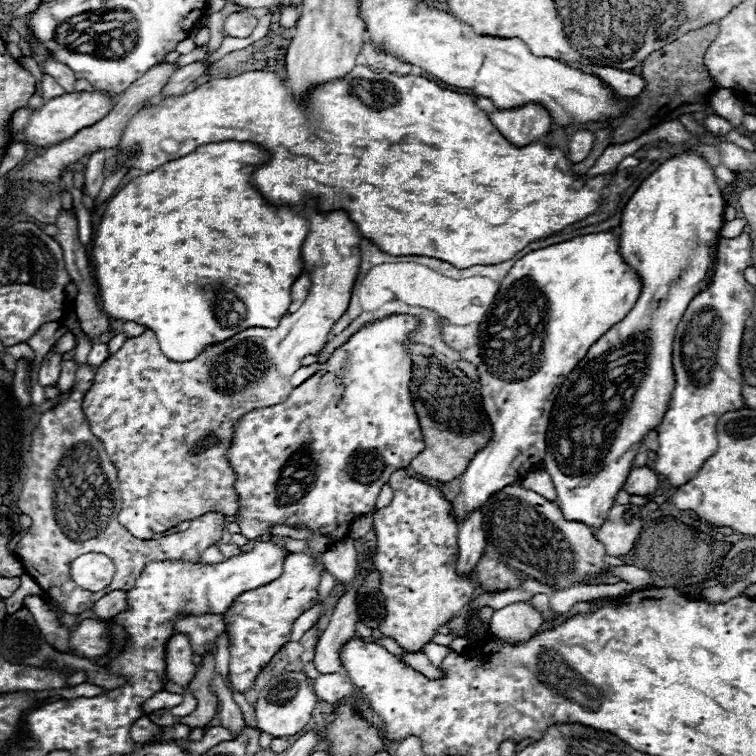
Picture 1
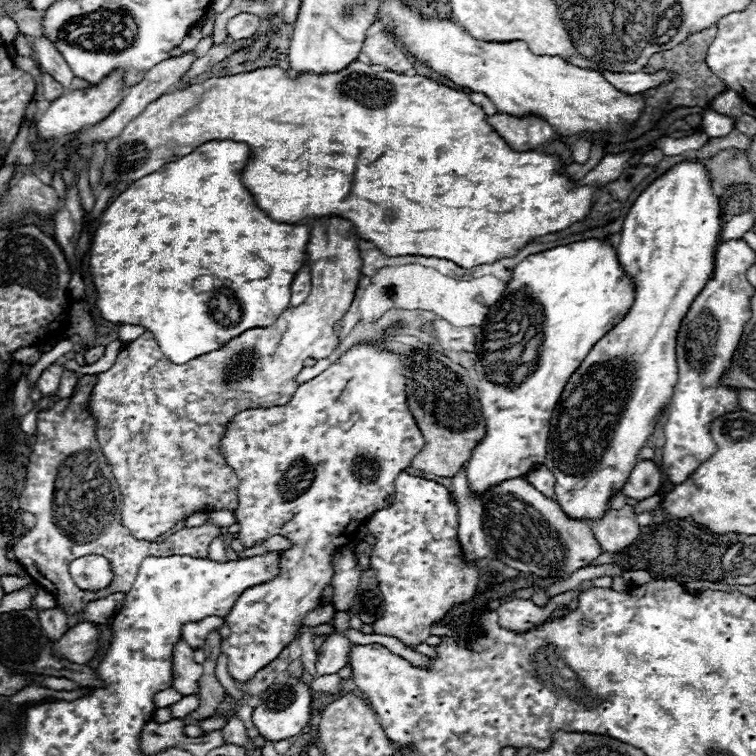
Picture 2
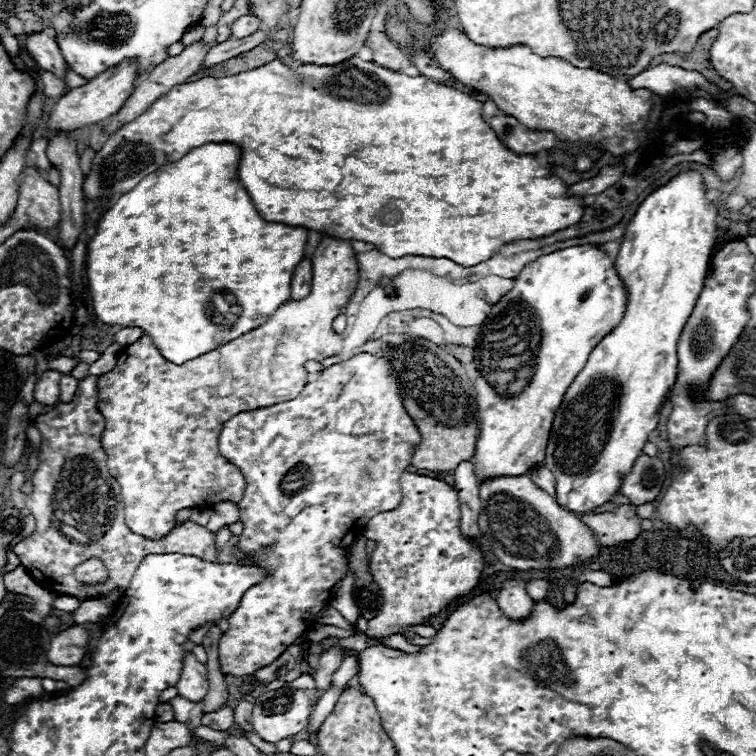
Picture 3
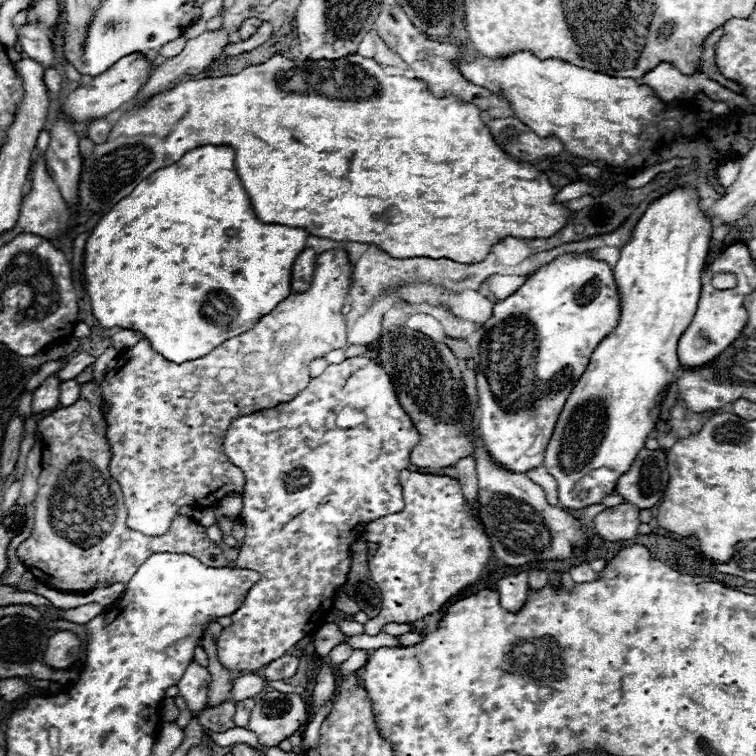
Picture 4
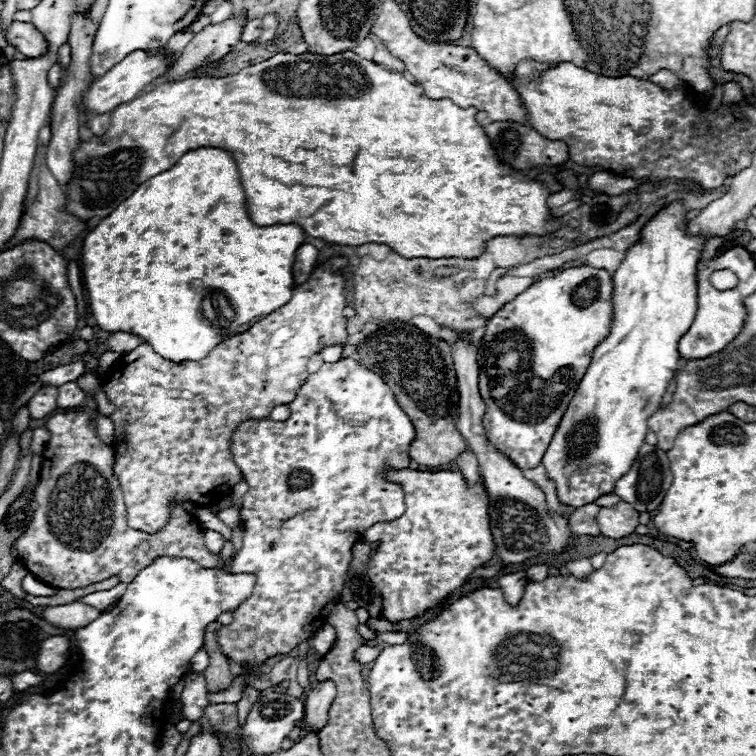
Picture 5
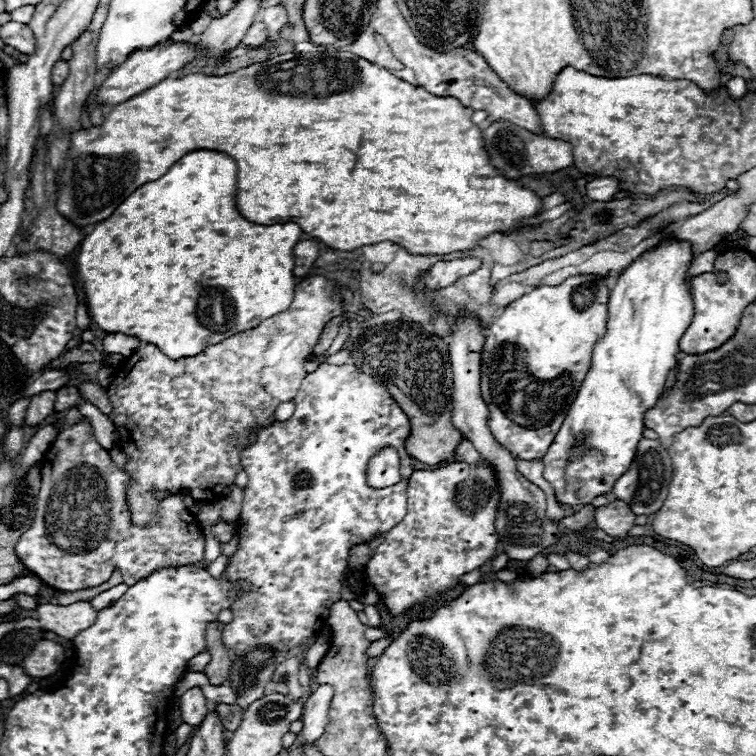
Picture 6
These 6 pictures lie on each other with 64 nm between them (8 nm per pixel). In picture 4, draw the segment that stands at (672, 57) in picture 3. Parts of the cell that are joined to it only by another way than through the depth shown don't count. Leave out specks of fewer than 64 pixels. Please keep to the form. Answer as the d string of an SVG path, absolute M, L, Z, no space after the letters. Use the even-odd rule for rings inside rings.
M716 28L716 30L706 38L706 42L704 42L704 46L702 46L700 70L702 70L710 80L716 80L716 82L722 84L724 88L730 88L732 92L742 94L744 90L742 90L742 86L740 86L738 82L722 76L722 72L718 72L718 66L716 66L716 44L718 44L718 40L722 38L722 34L724 34L724 30L722 30L722 28Z

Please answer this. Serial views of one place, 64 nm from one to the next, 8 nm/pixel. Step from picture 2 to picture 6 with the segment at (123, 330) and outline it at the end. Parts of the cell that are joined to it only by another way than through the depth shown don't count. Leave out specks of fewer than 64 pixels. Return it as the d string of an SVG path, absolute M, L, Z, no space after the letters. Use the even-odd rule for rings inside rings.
M108 334L102 340L104 352L108 354L122 354L122 356L132 356L142 342L136 336L128 336L128 334Z

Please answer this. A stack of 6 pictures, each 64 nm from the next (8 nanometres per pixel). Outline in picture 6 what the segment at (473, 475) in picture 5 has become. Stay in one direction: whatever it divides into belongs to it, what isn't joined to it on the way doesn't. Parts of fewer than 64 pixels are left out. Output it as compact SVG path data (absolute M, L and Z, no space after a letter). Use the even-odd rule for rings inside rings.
M462 436L462 440L460 440L458 448L454 450L454 458L456 458L456 460L460 460L460 462L474 464L480 456L478 456L478 452L476 452L474 444L470 444L470 440L466 440L466 436Z

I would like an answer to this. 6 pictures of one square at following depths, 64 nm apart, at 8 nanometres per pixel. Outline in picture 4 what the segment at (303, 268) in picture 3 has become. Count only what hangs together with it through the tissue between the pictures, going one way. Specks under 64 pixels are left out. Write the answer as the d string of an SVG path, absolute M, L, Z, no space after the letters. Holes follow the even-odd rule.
M304 248L298 254L298 260L294 262L294 268L292 268L292 290L294 292L304 292L310 286L314 262L316 262L316 252L312 248Z

